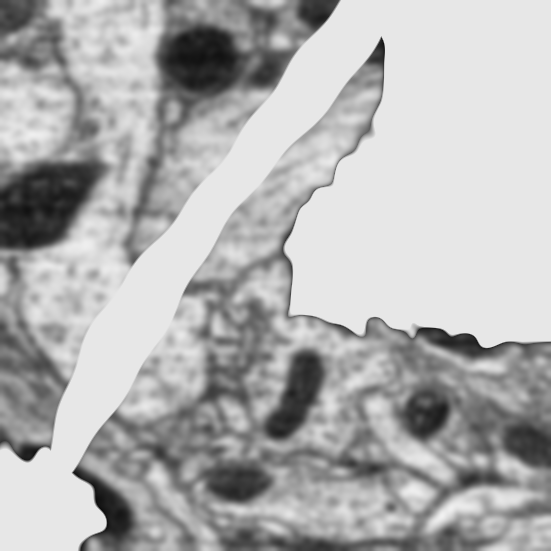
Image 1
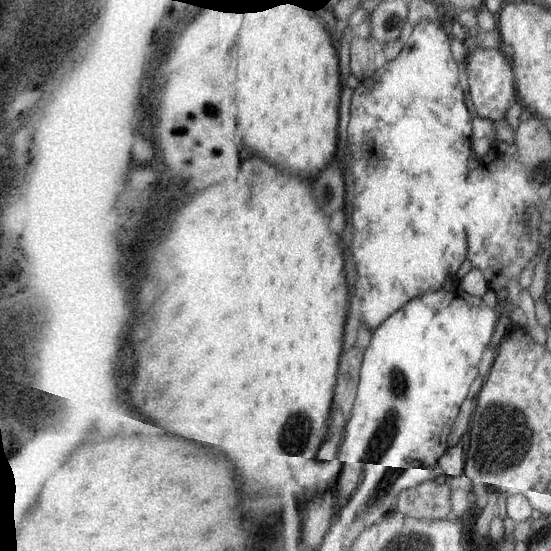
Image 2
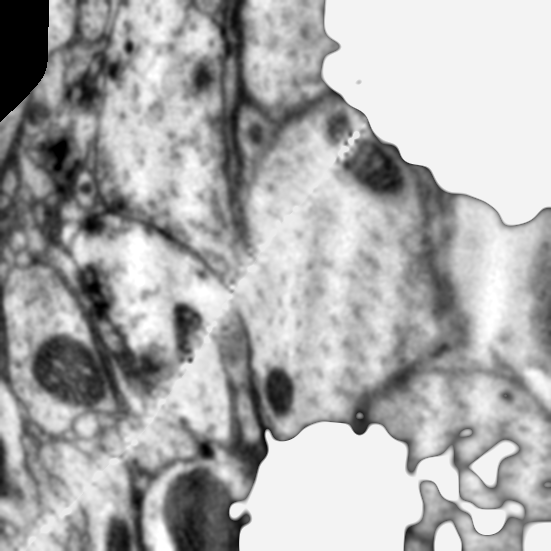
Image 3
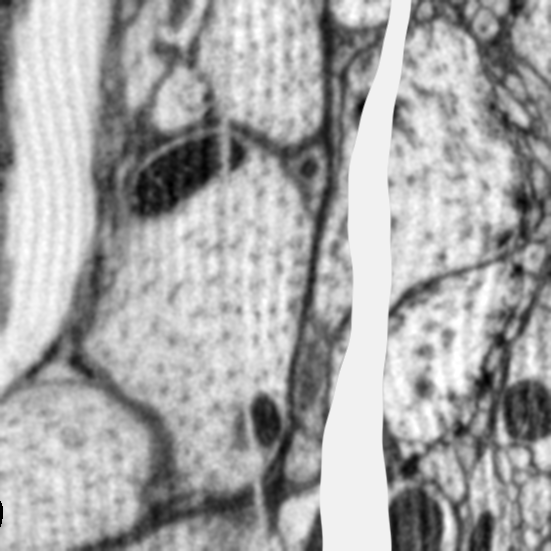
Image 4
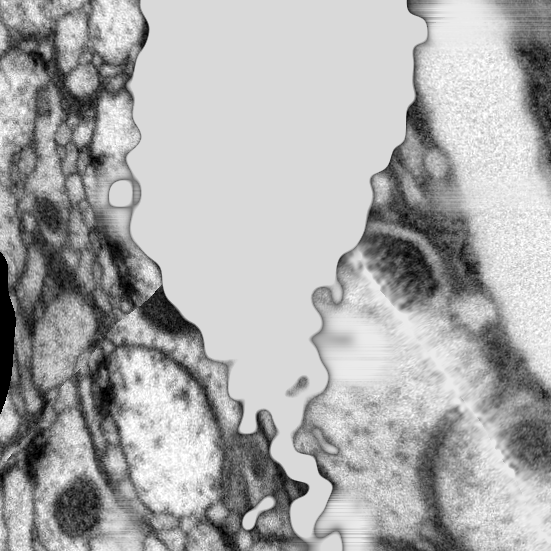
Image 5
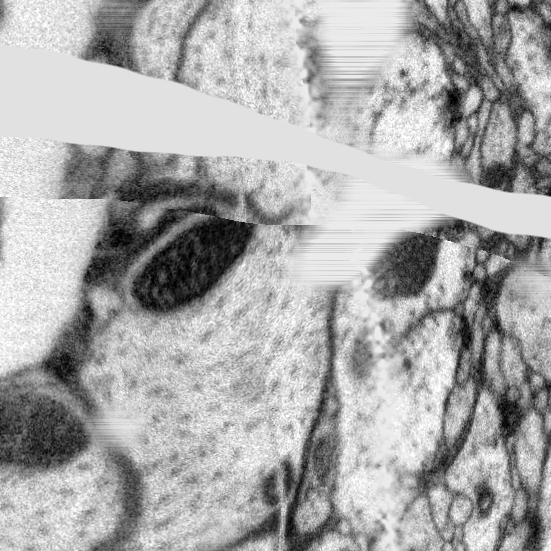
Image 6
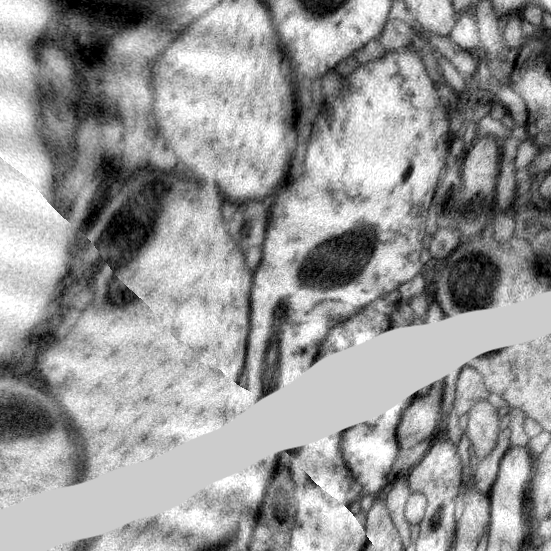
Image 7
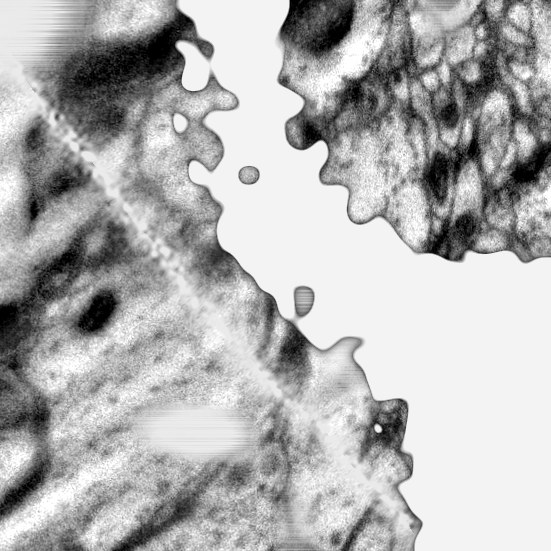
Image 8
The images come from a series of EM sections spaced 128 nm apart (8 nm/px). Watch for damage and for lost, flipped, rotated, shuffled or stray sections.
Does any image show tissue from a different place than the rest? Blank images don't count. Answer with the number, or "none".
1

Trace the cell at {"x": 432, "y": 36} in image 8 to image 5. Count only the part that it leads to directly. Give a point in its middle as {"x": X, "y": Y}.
{"x": 116, "y": 16}

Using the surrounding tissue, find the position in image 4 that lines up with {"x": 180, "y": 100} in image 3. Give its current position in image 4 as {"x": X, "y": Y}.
{"x": 424, "y": 133}

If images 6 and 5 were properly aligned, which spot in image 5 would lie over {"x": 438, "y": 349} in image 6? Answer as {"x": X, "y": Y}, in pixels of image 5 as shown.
{"x": 145, "y": 395}

